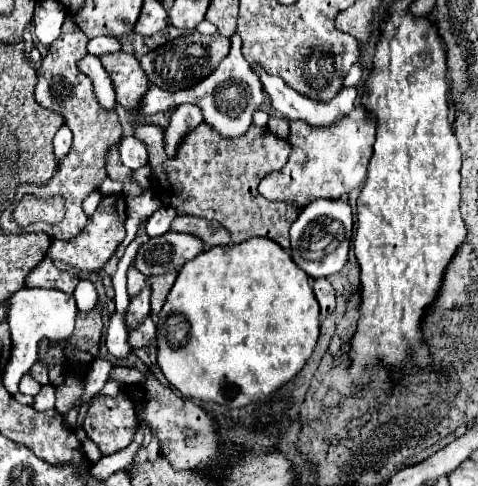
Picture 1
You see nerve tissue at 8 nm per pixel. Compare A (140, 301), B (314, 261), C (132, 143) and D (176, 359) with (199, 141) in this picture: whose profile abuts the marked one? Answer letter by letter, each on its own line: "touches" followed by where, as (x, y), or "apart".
A: apart
B: touches (290, 228)
C: touches (143, 144)
D: touches (262, 236)

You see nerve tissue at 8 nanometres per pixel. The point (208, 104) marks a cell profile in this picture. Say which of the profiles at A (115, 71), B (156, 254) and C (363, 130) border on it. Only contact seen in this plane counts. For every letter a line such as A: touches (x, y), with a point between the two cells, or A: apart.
A: touches (142, 100)
B: apart
C: apart

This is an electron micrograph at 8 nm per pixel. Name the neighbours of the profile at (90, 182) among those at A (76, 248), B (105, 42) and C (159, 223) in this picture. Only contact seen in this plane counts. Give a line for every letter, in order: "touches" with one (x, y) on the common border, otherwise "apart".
A: touches (72, 236)
B: touches (87, 47)
C: apart

